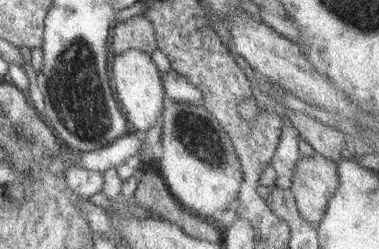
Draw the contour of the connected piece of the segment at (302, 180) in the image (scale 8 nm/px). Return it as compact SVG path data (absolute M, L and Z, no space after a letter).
M316 153L313 157L302 155L296 163L289 190L294 195L300 216L318 225L338 186L337 163Z

